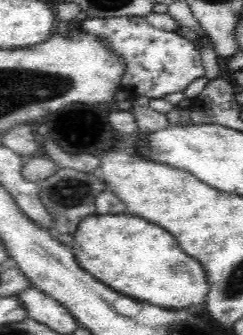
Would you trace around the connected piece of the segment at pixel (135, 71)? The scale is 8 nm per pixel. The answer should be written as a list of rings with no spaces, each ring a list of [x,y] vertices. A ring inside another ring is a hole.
[[[88,17],[81,25],[83,25],[85,33],[95,33],[104,38],[113,53],[117,53],[125,61],[125,74],[123,74],[121,82],[124,82],[124,87],[131,96],[142,94],[150,99],[163,99],[167,94],[183,92],[193,80],[204,76],[201,53],[193,43],[177,32],[159,30],[157,27],[151,26],[145,17]]]

